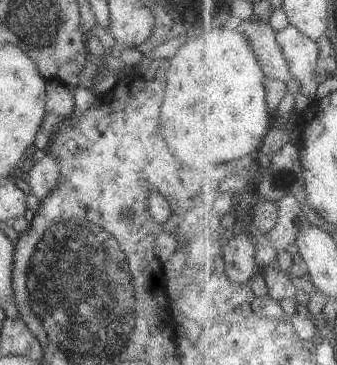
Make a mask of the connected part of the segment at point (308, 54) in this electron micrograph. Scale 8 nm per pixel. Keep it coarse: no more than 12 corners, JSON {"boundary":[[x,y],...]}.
{"boundary":[[296,26],[277,34],[292,75],[317,80],[319,45]]}

